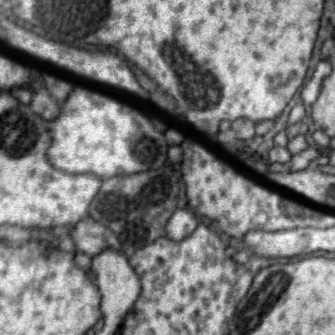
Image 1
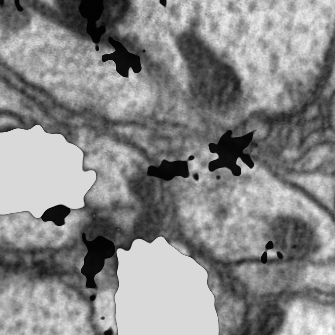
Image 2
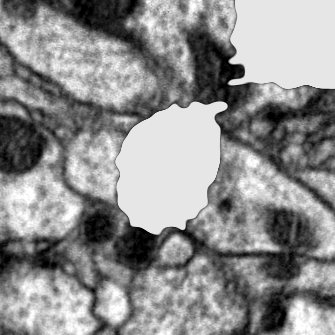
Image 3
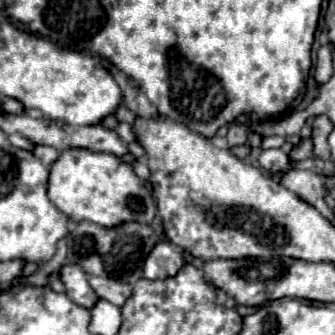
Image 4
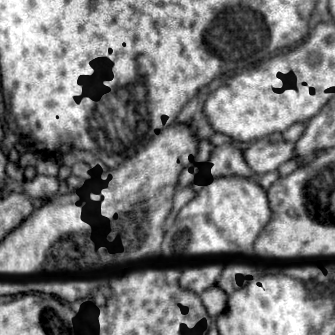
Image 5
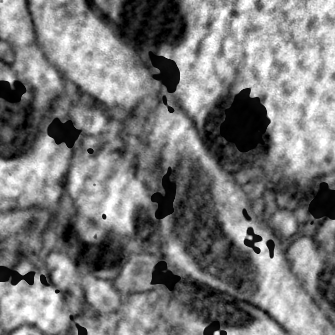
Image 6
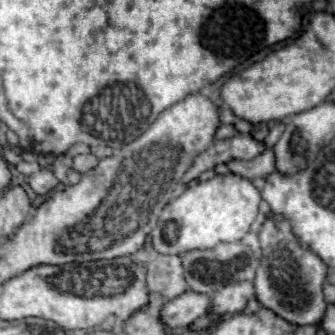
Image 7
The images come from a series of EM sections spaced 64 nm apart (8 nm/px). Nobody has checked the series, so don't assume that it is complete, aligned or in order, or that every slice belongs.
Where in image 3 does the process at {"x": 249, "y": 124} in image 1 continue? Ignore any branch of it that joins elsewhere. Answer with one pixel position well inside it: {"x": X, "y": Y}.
{"x": 260, "y": 126}

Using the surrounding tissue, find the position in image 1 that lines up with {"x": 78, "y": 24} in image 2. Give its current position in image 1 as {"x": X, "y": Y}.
{"x": 59, "y": 38}

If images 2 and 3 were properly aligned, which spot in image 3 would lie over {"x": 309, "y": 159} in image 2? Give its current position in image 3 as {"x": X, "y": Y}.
{"x": 314, "y": 154}

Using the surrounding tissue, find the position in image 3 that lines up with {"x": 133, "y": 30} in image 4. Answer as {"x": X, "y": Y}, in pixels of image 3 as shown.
{"x": 163, "y": 17}

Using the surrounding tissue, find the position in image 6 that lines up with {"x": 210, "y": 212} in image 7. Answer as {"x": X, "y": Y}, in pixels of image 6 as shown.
{"x": 114, "y": 200}

